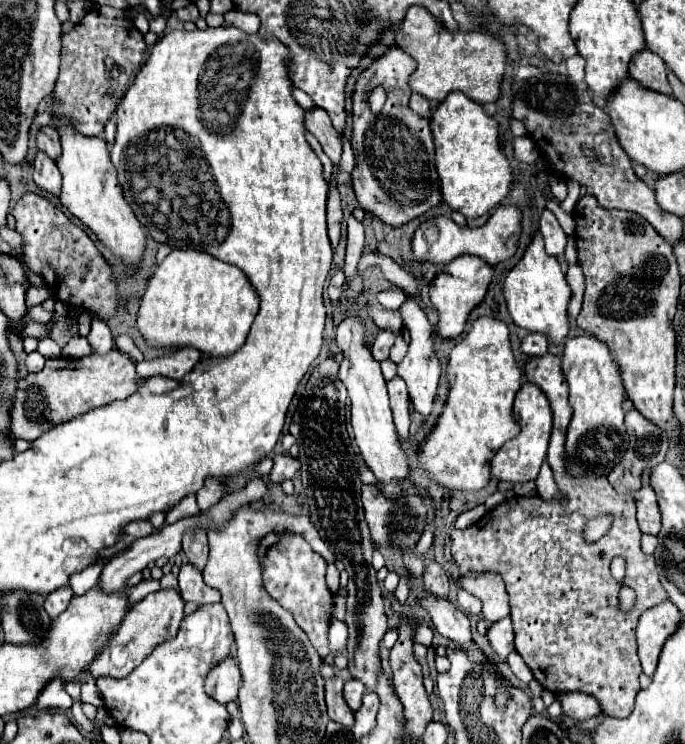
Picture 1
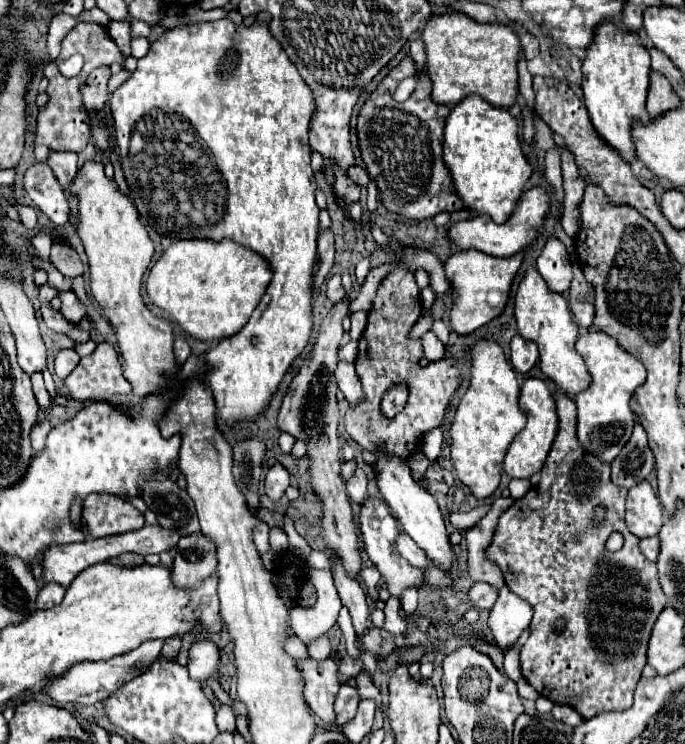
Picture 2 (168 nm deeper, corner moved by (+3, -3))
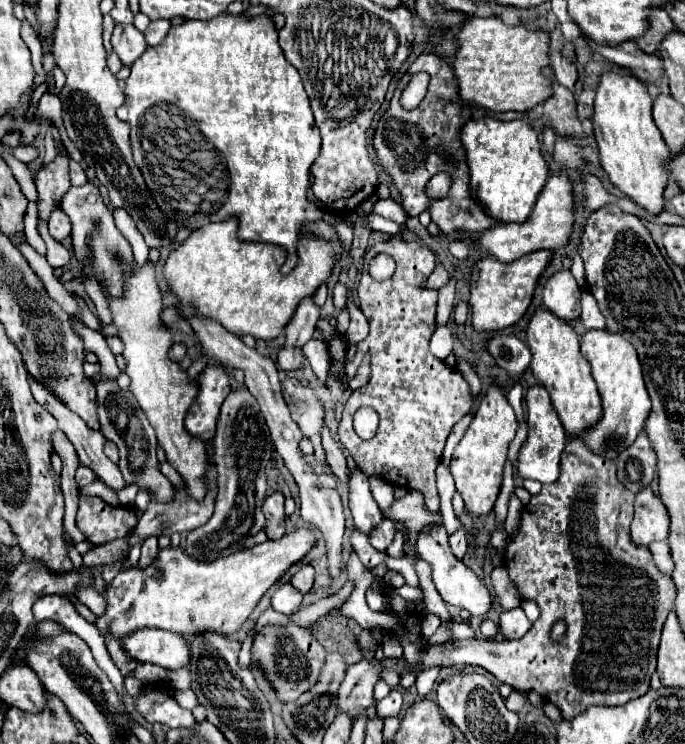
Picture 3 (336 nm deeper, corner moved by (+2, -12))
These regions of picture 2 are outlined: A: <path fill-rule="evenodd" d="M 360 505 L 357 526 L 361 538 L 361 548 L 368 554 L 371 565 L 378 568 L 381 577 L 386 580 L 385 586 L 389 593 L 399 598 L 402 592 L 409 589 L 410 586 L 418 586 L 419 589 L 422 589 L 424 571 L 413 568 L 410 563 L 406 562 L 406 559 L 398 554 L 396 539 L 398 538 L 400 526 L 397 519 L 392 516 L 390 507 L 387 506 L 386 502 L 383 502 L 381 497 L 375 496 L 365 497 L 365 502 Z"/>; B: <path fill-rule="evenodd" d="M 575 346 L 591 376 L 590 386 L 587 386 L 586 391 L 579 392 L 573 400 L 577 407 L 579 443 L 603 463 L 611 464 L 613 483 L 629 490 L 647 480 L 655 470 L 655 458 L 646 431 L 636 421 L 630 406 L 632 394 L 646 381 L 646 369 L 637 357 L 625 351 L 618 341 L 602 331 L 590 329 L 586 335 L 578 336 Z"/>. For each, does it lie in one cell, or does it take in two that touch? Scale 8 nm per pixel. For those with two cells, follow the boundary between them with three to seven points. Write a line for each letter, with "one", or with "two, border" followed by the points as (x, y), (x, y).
A: one
B: two, border (636, 421), (632, 427), (631, 435), (611, 463)

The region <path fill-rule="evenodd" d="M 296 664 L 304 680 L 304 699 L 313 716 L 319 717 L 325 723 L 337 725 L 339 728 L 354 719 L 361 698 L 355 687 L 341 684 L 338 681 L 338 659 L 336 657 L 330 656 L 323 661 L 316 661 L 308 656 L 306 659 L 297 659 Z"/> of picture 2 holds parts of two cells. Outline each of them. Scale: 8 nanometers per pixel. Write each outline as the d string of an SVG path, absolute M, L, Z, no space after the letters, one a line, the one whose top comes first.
M308 656L297 659L297 669L304 680L303 695L313 716L323 722L334 724L334 705L341 683L338 681L338 659L330 656L316 661Z
M341 684L334 705L334 725L342 728L346 723L352 721L356 715L358 704L361 701L360 695L355 687Z

